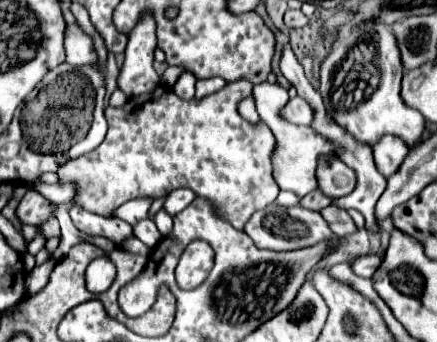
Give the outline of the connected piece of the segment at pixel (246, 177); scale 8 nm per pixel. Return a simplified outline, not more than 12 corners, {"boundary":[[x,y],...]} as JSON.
{"boundary":[[157,86],[107,106],[59,166],[73,206],[111,216],[189,188],[235,230],[275,202],[271,130],[237,104]]}

